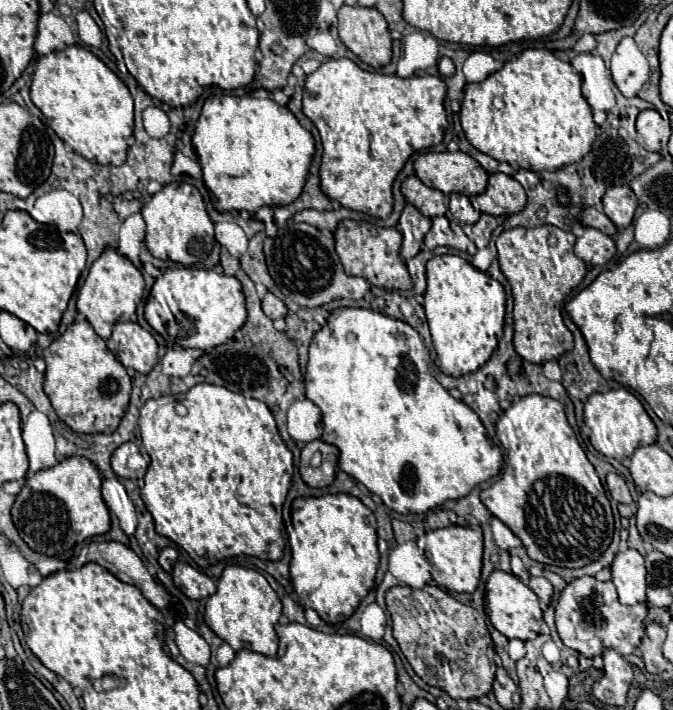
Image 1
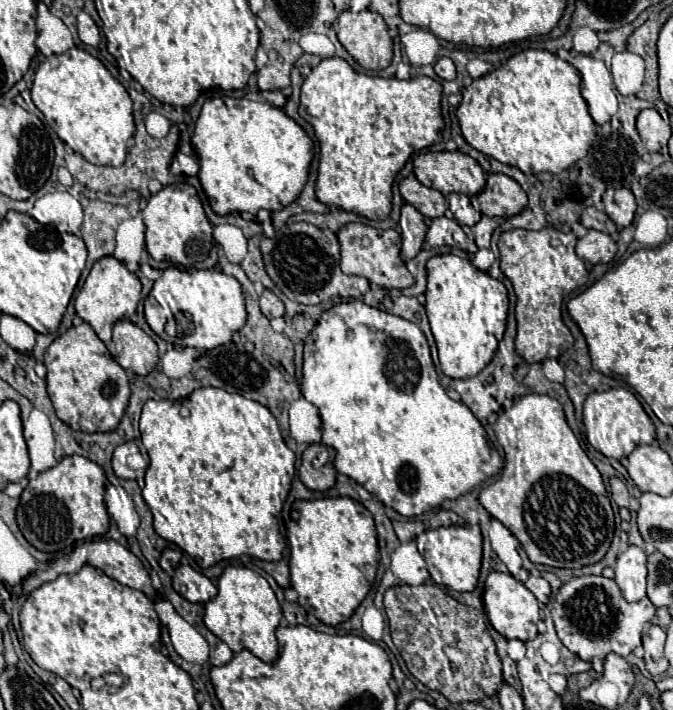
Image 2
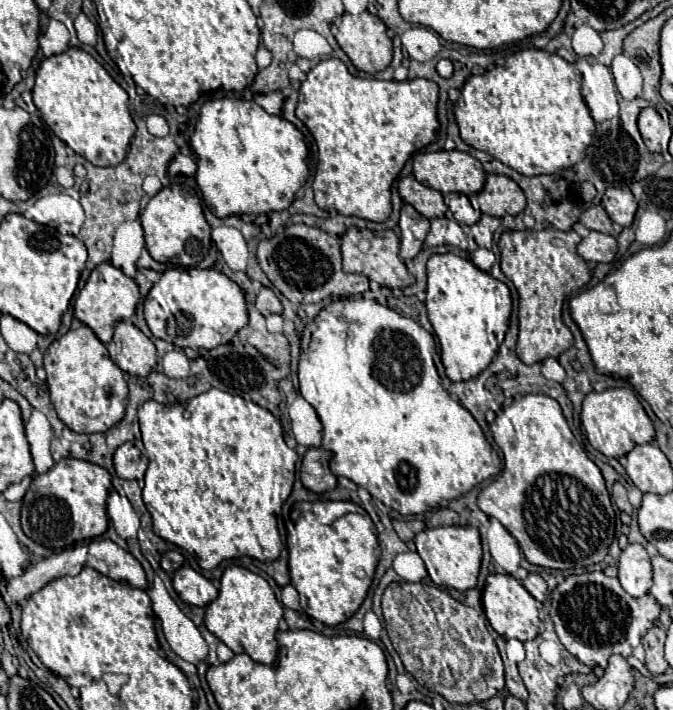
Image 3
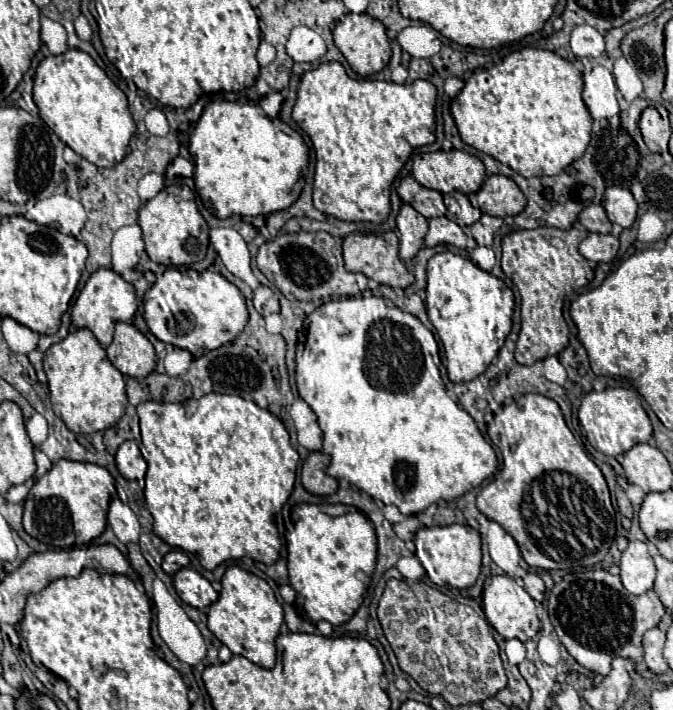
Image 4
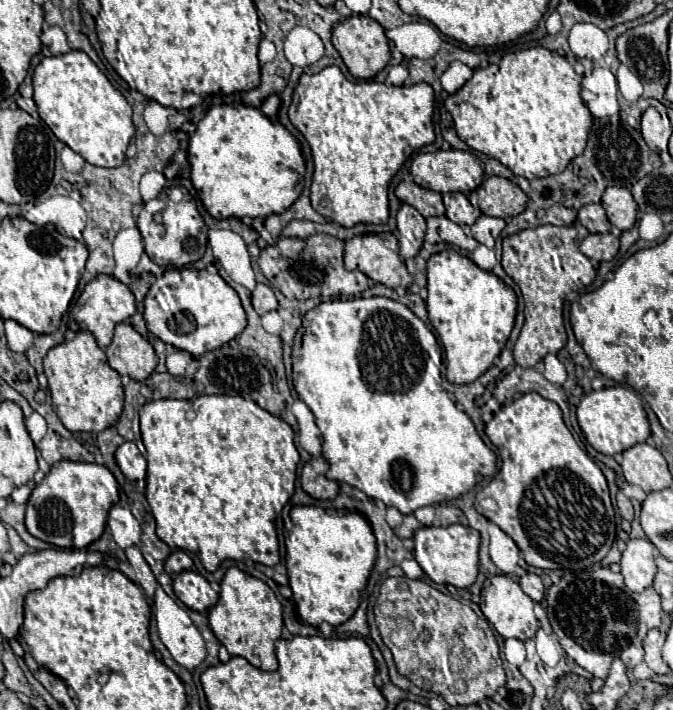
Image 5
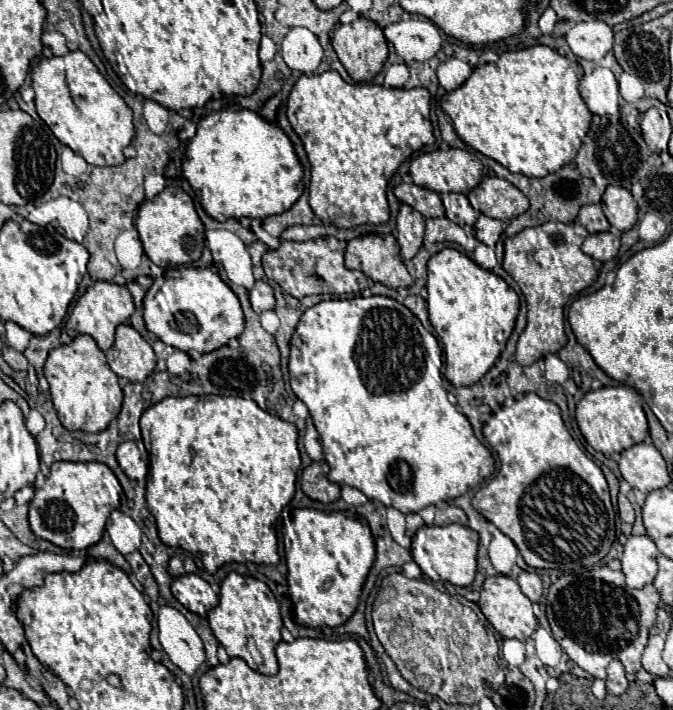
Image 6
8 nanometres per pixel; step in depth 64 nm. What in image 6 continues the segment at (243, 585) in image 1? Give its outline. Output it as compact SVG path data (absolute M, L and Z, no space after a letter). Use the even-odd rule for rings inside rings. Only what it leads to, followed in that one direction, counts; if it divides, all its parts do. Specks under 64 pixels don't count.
M230 572L220 586L218 606L208 612L208 622L218 642L226 648L228 656L232 658L238 656L246 660L246 664L260 674L278 672L278 660L276 660L274 648L282 640L280 638L280 630L282 630L280 604L264 582L252 576L240 576L238 572Z

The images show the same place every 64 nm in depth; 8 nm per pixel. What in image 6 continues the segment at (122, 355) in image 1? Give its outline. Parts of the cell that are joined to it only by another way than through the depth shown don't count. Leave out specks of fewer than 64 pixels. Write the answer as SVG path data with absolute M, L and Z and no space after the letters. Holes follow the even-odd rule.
M120 324L116 328L116 340L106 352L106 358L108 366L130 382L144 382L156 368L152 346L130 324Z

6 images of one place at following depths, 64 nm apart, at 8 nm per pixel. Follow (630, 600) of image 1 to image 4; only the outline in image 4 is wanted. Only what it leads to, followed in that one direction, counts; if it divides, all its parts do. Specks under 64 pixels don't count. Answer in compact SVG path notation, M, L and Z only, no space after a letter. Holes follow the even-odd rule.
M630 542L622 552L620 560L620 580L630 594L644 594L652 590L656 576L656 566L644 542Z

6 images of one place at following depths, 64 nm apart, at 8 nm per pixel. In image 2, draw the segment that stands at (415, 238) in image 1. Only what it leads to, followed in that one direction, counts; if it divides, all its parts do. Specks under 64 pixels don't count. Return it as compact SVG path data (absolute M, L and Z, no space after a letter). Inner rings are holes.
M404 204L398 224L402 236L402 258L414 258L424 244L424 236L430 228L430 218L422 216L412 204Z

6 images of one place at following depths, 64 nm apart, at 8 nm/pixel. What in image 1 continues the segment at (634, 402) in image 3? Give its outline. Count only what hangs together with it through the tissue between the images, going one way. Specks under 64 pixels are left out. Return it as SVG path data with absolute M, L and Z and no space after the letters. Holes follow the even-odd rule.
M626 388L610 390L604 394L592 394L584 404L584 422L592 428L592 446L606 458L622 460L632 456L636 448L656 442L656 426L652 418L644 410L642 402Z

